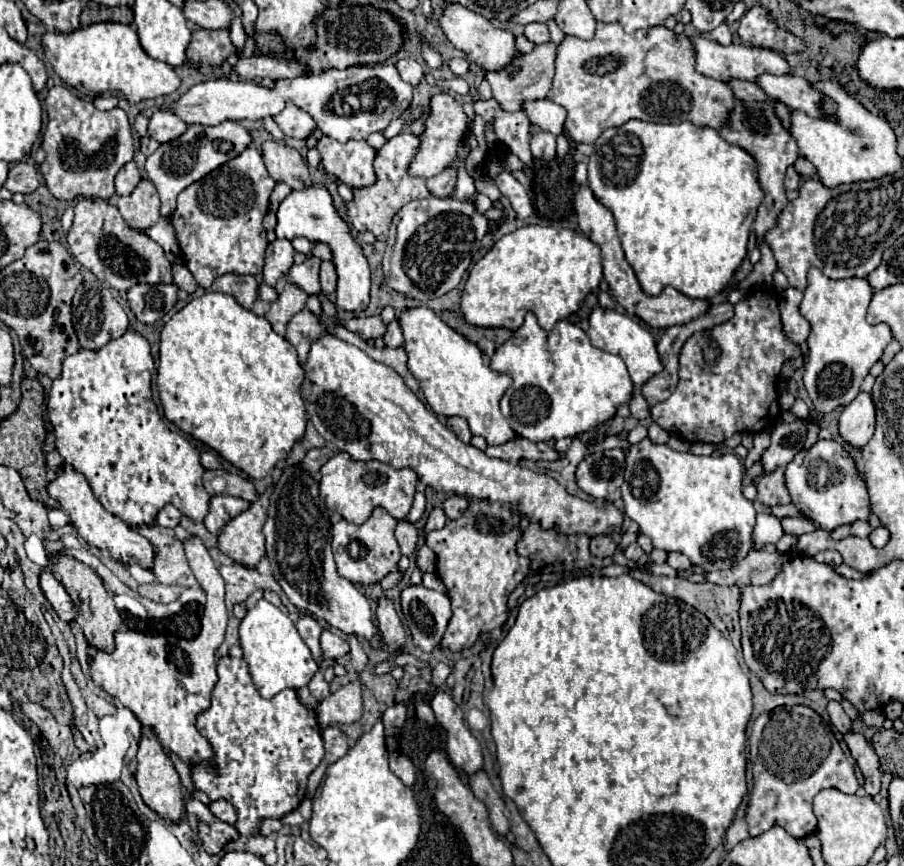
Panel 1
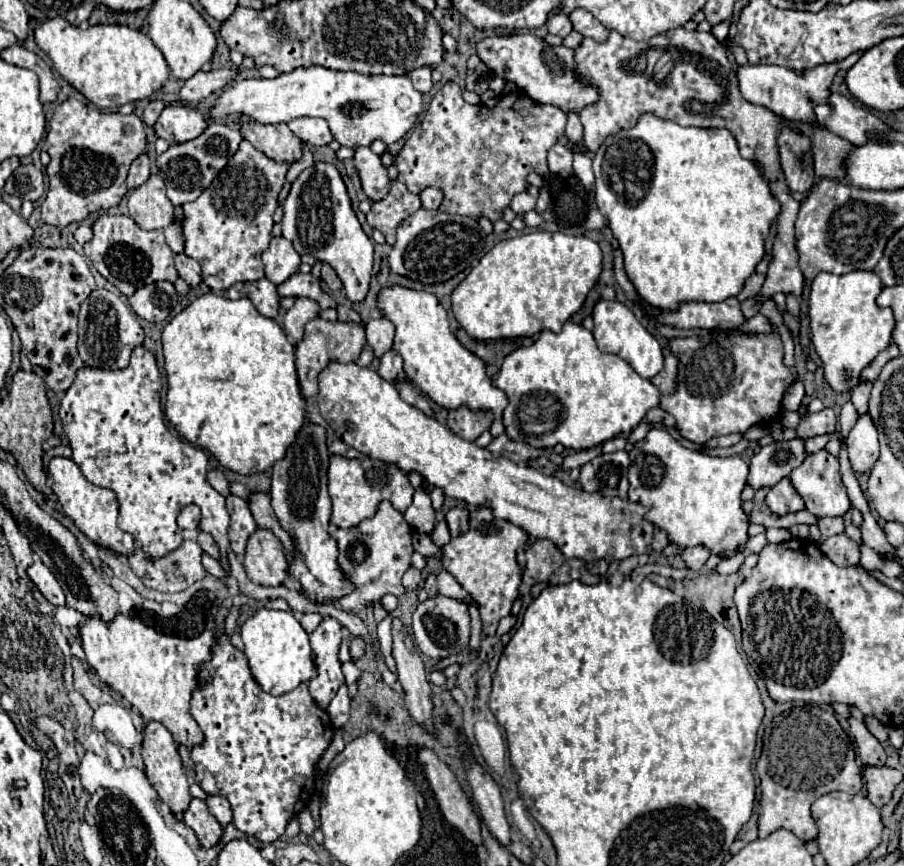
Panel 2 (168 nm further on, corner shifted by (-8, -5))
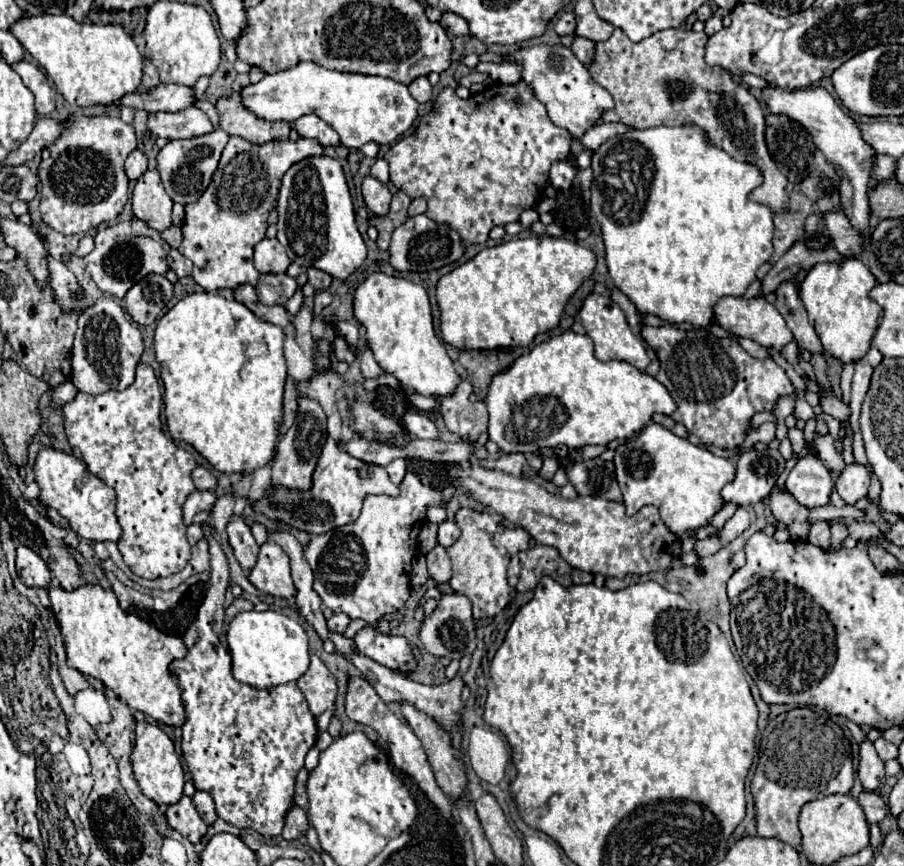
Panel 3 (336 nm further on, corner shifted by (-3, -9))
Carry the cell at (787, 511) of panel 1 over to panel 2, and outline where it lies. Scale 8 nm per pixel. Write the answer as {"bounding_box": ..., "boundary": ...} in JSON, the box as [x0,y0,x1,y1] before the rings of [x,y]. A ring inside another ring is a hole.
{"bounding_box":[818,516,844,538],"boundary":[[[836,516],[836,518],[820,518],[818,528],[822,532],[822,538],[836,536],[836,534],[844,532],[844,518],[842,516]]]}

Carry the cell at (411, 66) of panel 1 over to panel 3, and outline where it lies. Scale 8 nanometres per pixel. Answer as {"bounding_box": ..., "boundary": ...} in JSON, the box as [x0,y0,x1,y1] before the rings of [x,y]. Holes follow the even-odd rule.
{"bounding_box":[409,76,433,102],"boundary":[[[425,76],[421,78],[415,78],[411,84],[409,84],[409,92],[411,96],[417,100],[417,102],[429,102],[431,100],[431,94],[433,94],[433,88],[429,84],[429,80]]]}

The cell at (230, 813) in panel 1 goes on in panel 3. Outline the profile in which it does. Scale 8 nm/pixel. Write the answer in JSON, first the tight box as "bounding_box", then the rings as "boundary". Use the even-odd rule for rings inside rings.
{"bounding_box":[193,792,217,824],"boundary":[[[195,792],[193,802],[195,802],[195,806],[197,806],[197,812],[201,814],[201,818],[203,818],[207,824],[213,824],[213,822],[217,820],[217,812],[215,812],[213,798],[211,798],[207,792]]]}

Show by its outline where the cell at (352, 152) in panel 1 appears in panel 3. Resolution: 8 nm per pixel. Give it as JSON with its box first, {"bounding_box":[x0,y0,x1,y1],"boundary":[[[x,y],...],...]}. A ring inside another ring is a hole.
{"bounding_box":[363,176,391,216],"boundary":[[[367,176],[363,180],[363,198],[365,198],[365,204],[367,208],[377,214],[377,216],[383,216],[389,212],[389,202],[391,202],[391,192],[389,188],[379,182],[377,178],[373,176]]]}

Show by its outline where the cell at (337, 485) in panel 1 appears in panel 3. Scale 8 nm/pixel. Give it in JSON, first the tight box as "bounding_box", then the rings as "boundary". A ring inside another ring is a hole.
{"bounding_box":[255,440,399,534],"boundary":[[[327,440],[317,460],[317,468],[313,472],[313,488],[309,492],[291,492],[287,488],[269,488],[267,498],[255,504],[255,512],[263,512],[267,518],[285,522],[287,526],[295,526],[297,530],[311,534],[325,534],[337,526],[353,524],[359,518],[363,508],[363,500],[369,494],[385,494],[399,496],[399,486],[395,486],[385,472],[385,468],[361,462],[349,456],[339,448],[335,440]]]}

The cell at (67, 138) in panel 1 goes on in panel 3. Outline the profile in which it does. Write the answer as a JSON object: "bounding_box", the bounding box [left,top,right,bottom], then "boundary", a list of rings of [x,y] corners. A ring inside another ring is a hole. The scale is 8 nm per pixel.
{"bounding_box":[39,116,137,234],"boundary":[[[81,116],[67,118],[59,140],[49,146],[49,160],[39,166],[41,180],[41,218],[63,234],[85,234],[101,222],[115,220],[127,202],[125,158],[137,148],[135,130],[121,118]]]}

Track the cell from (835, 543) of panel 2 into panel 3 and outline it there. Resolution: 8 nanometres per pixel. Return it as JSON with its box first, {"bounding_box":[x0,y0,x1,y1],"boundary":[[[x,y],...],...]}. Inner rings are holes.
{"bounding_box":[829,522,849,552],"boundary":[[[843,522],[831,524],[831,546],[829,546],[829,550],[831,550],[831,552],[839,550],[841,544],[843,544],[843,540],[845,540],[847,536],[849,536],[849,532],[847,532],[847,526],[845,526]]]}

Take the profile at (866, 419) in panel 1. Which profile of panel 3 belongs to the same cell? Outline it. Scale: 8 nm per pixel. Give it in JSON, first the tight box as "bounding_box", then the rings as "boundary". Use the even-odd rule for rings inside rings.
{"bounding_box":[835,462,871,504],"boundary":[[[859,462],[847,464],[845,470],[835,480],[835,488],[847,504],[855,504],[859,498],[865,498],[869,484],[871,484],[869,470]]]}

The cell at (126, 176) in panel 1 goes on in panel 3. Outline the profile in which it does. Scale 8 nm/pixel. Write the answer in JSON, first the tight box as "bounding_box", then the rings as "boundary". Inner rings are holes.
{"bounding_box":[125,150,147,180],"boundary":[[[135,150],[127,156],[125,160],[125,174],[129,180],[139,180],[143,174],[147,172],[147,158],[143,156],[143,152]]]}

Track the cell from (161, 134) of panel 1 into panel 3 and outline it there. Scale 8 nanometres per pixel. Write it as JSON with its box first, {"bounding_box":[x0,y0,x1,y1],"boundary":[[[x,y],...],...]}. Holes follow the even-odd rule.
{"bounding_box":[147,106,213,140],"boundary":[[[195,106],[183,112],[155,112],[149,116],[147,122],[149,130],[157,138],[165,140],[183,140],[203,136],[213,130],[207,114]]]}

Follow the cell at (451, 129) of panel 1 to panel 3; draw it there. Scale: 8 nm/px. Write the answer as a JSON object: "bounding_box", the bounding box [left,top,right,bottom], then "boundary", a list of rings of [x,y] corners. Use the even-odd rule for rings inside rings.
{"bounding_box":[385,82,571,242],"boundary":[[[525,82],[517,84],[493,84],[491,90],[475,94],[467,100],[455,96],[453,88],[443,92],[433,102],[431,110],[419,120],[415,132],[393,144],[385,160],[389,164],[391,182],[411,198],[425,198],[429,208],[427,216],[439,224],[455,228],[463,242],[487,242],[493,226],[505,226],[517,222],[519,214],[531,208],[537,200],[537,188],[549,178],[549,168],[555,160],[565,160],[569,154],[571,134],[559,128],[547,116],[543,104],[533,96]],[[525,156],[531,156],[531,164],[525,164]]]}

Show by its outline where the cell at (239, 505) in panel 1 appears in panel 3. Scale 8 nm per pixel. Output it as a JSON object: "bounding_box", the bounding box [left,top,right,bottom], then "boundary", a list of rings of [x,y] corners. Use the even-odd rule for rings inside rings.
{"bounding_box":[227,516,259,572],"boundary":[[[231,516],[227,524],[227,536],[229,536],[229,546],[233,548],[233,554],[241,568],[249,572],[257,560],[259,546],[251,534],[251,528],[243,520],[243,516]]]}

